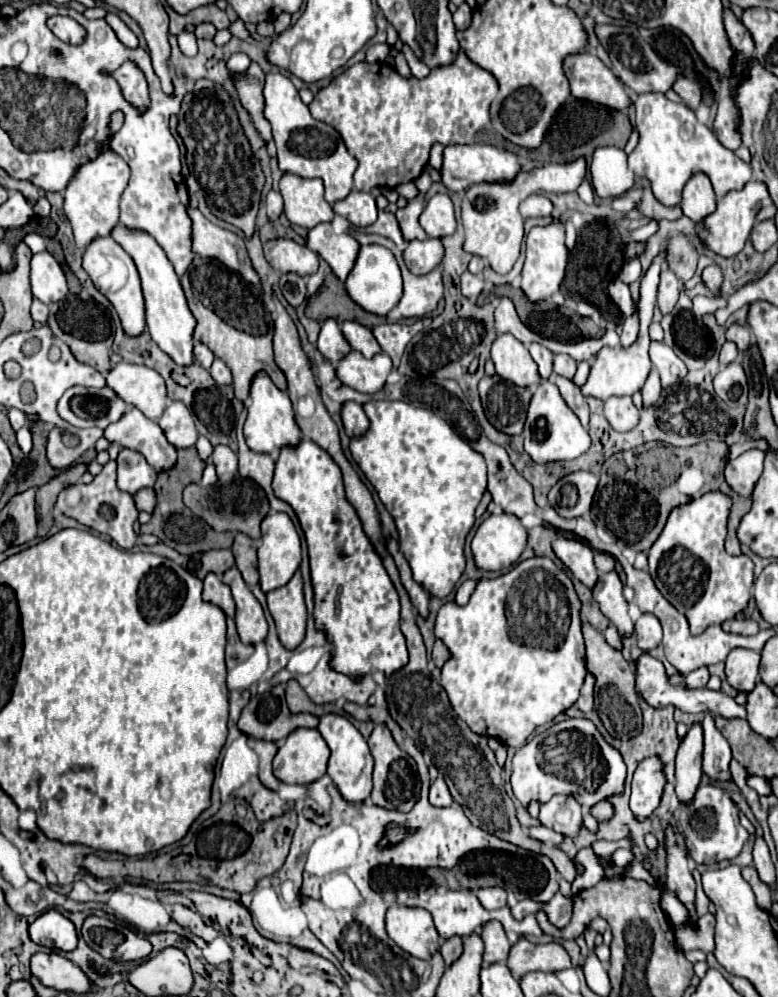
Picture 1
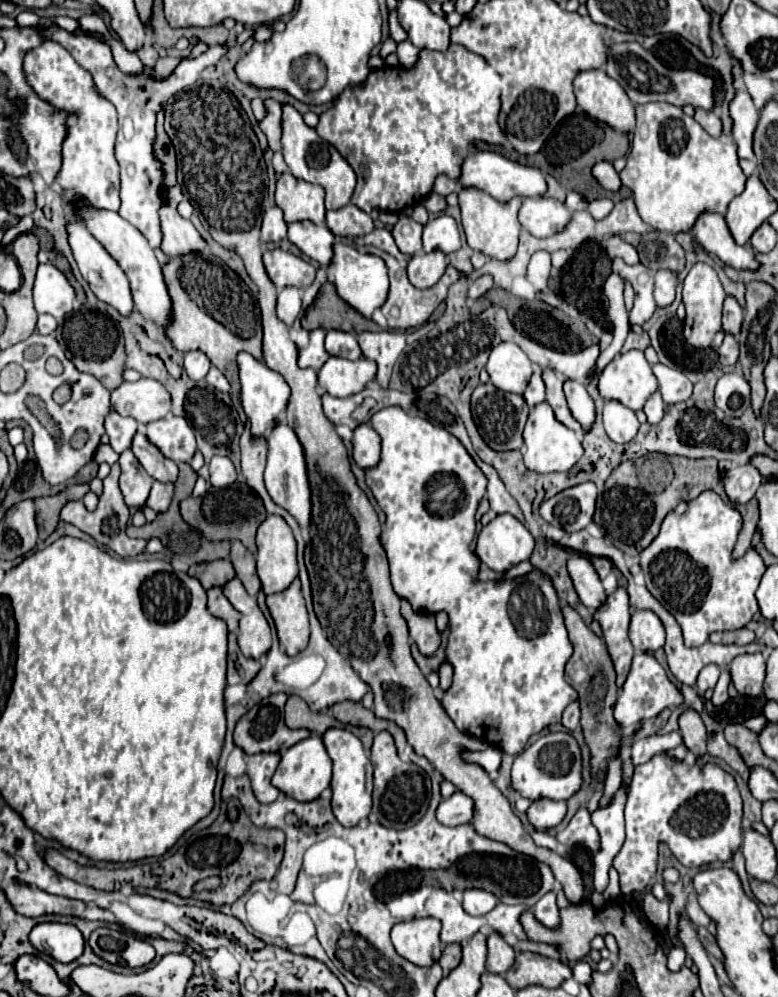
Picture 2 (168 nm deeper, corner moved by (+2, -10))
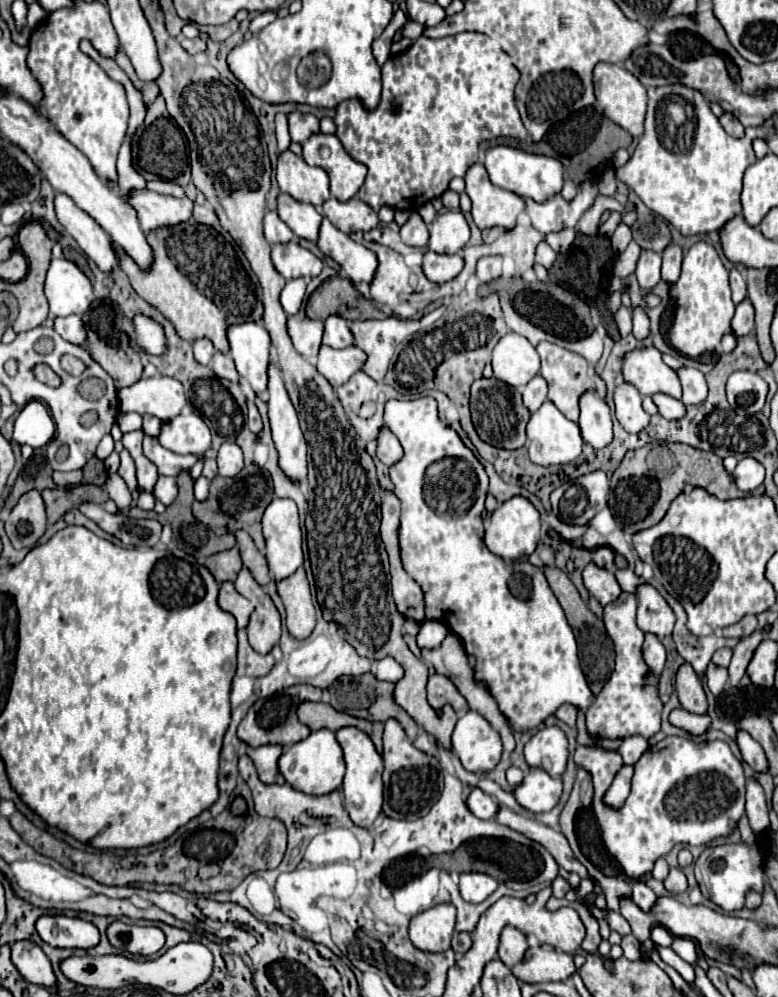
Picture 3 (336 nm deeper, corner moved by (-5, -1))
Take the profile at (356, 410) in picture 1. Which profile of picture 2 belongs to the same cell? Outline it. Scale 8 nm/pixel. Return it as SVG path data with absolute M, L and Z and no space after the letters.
M360 424L352 438L354 462L362 468L374 468L380 462L380 436L370 424Z

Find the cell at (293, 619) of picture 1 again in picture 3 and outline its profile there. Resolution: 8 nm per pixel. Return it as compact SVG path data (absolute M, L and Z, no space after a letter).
M299 567L291 577L279 581L277 591L287 611L289 633L299 641L307 639L315 627L315 607L311 601L305 569Z

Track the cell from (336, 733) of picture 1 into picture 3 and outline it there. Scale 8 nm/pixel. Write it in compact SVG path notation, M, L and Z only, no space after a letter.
M343 727L335 735L337 735L337 741L339 741L339 745L345 753L345 763L347 763L347 773L345 773L345 779L343 779L345 811L349 813L349 817L353 819L355 825L369 827L377 819L377 815L381 813L381 805L383 805L383 781L381 781L383 759L375 751L375 745L369 739L369 735L363 733L361 729Z

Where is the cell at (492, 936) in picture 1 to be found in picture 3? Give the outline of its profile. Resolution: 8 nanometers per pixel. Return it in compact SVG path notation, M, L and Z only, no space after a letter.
M505 927L505 929L501 931L499 959L501 959L507 967L517 965L517 963L523 959L527 947L529 947L529 945L527 945L527 939L525 939L525 935L523 935L519 929L515 929L515 927Z

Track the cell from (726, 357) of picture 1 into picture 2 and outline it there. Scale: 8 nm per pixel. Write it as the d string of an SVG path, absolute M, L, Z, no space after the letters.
M724 332L724 342L718 348L718 356L720 356L720 364L724 366L734 366L738 362L738 340L734 334Z

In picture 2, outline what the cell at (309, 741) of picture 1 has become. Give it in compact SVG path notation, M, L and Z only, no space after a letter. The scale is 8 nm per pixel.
M310 736L282 752L282 760L276 768L272 784L280 792L284 792L286 796L298 802L310 802L310 800L316 800L322 794L322 790L330 786L330 778L332 778L332 760L324 748L324 742L320 736Z

